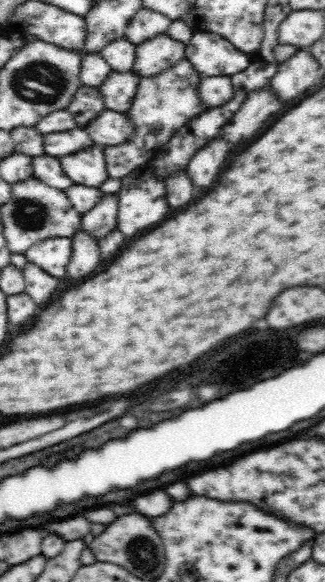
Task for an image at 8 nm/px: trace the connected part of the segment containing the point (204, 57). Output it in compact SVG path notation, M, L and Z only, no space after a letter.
M198 29L192 34L185 49L186 59L193 68L203 76L231 76L251 66L251 54L239 50L232 42L214 32L201 32Z

